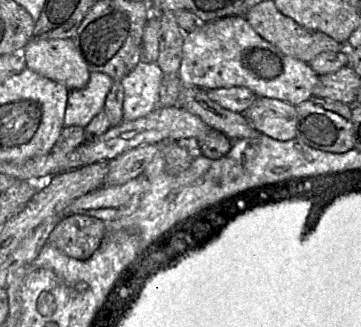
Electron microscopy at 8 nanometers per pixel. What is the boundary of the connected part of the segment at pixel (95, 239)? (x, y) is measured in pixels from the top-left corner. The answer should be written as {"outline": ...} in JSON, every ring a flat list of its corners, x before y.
{"outline":[[75,214,61,219,47,242,68,257,86,260,96,251,106,232,106,223,98,218]]}

